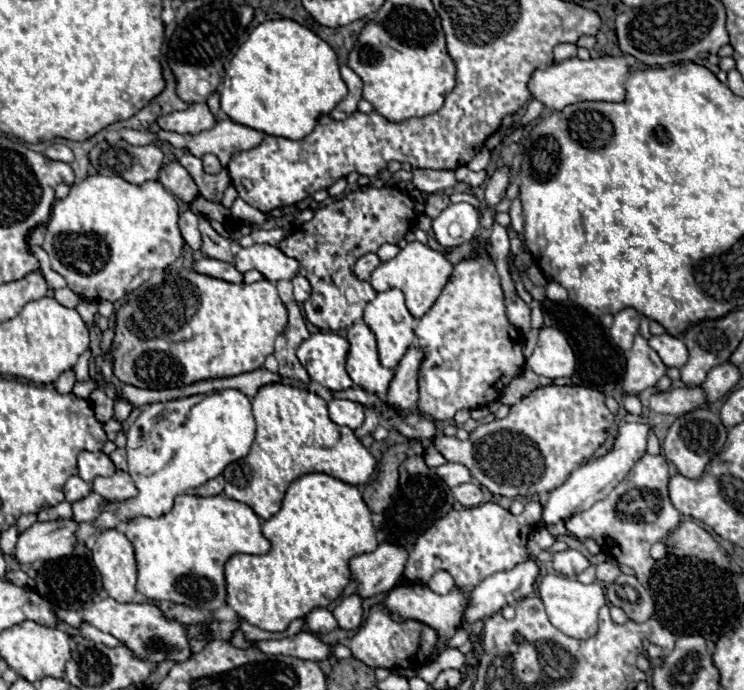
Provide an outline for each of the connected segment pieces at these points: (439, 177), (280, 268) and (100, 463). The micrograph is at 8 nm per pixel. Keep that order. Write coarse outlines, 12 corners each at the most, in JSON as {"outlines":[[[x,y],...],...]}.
{"outlines":[[[416,169],[414,185],[424,193],[454,187],[454,171]],[[252,245],[234,255],[240,273],[256,269],[272,283],[292,279],[298,261],[274,245]],[[102,451],[78,455],[78,475],[86,483],[114,475],[114,463]]]}

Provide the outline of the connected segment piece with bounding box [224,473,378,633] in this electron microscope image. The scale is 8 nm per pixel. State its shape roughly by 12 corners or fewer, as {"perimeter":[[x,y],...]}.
{"perimeter":[[302,475],[234,555],[228,605],[274,633],[328,607],[378,547],[354,485]]}

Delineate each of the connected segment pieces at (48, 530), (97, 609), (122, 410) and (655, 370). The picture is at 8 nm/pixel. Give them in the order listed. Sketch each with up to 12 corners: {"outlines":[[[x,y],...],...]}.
{"outlines":[[[74,519],[38,521],[16,543],[16,559],[32,563],[70,555]],[[112,597],[80,617],[154,663],[192,655],[184,625]],[[118,395],[114,417],[124,421],[134,405]],[[642,335],[628,351],[624,395],[654,387],[666,367]]]}

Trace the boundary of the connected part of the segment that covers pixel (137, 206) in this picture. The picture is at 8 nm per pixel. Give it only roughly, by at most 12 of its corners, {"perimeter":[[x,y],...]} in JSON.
{"perimeter":[[90,175],[42,249],[76,295],[116,303],[180,257],[160,181]]}

